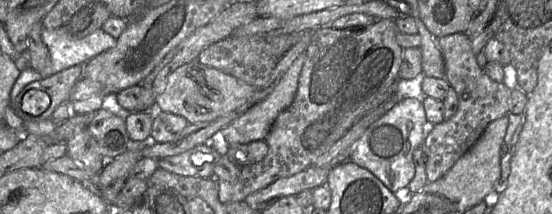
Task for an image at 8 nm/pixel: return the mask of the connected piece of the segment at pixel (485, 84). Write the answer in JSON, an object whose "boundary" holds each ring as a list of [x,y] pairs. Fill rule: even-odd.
{"boundary":[[[454,33],[436,39],[445,64],[445,79],[458,97],[458,109],[449,119],[434,124],[423,145],[426,153],[428,182],[434,182],[445,173],[475,144],[487,125],[510,113],[511,90],[503,83],[485,74],[471,48],[471,39],[464,33]]]}

